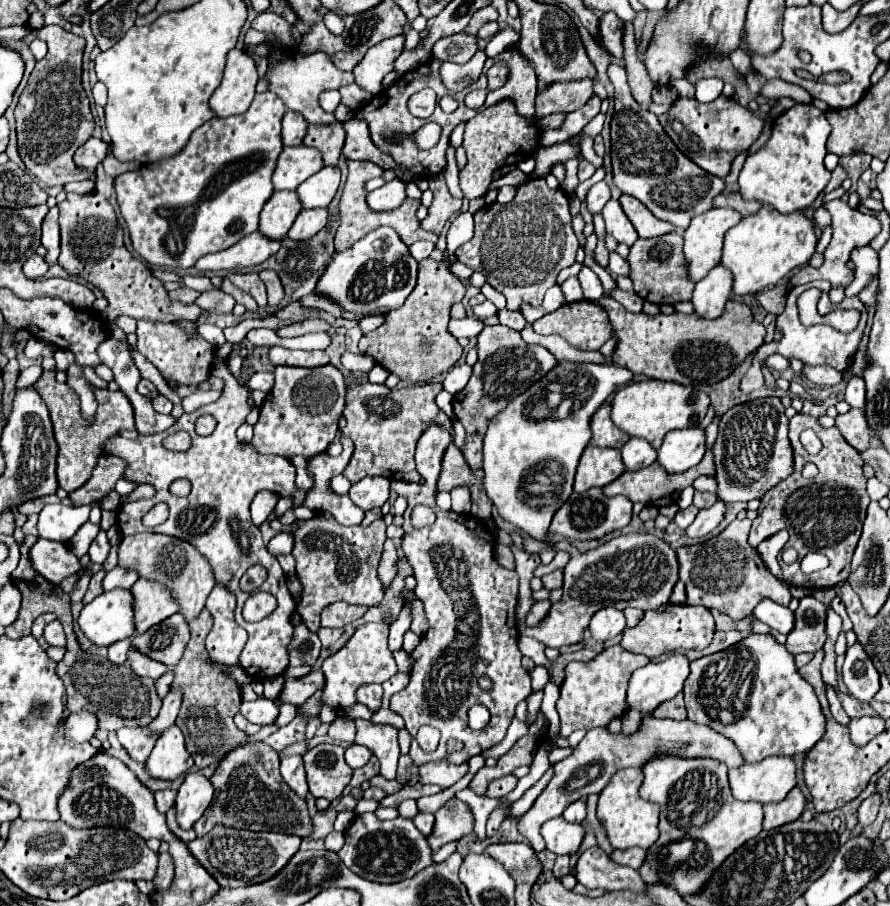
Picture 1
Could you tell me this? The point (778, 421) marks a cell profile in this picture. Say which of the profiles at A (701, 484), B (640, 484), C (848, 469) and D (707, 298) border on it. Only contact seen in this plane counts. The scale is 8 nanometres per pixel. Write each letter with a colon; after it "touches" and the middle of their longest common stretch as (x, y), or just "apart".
A: touches (717, 483)
B: touches (714, 461)
C: touches (792, 461)
D: apart

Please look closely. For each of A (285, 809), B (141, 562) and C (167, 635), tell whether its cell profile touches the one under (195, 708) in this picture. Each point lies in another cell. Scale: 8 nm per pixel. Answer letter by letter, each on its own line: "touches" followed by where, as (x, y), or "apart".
A: touches (231, 750)
B: touches (197, 615)
C: touches (184, 648)

